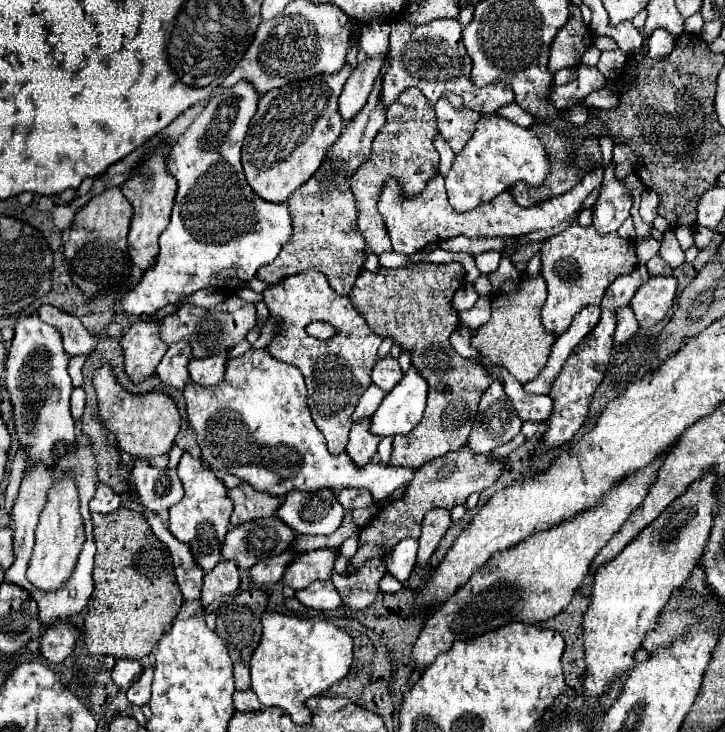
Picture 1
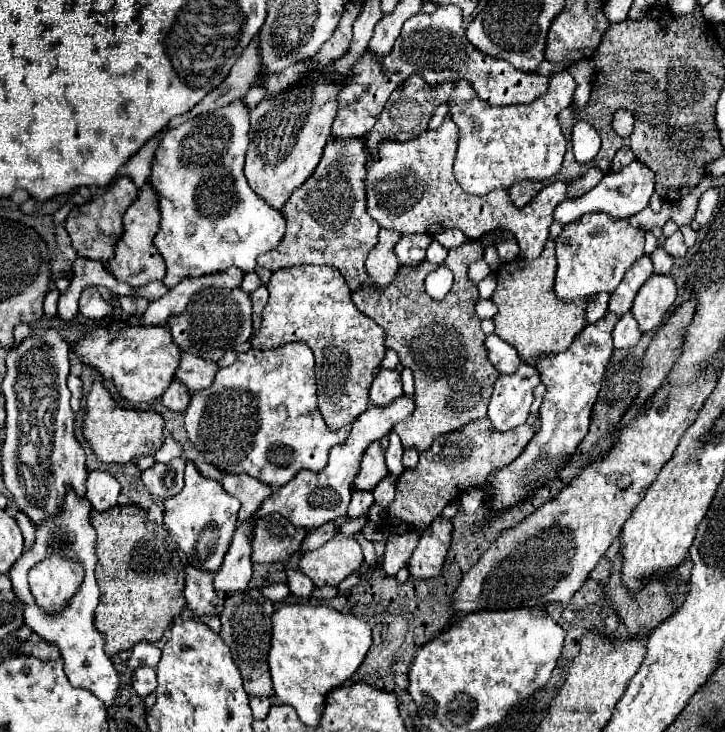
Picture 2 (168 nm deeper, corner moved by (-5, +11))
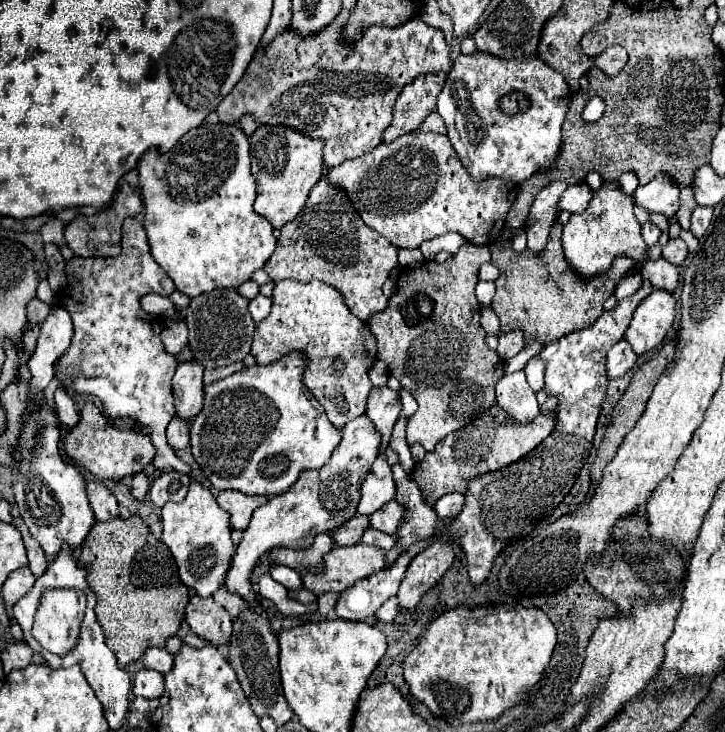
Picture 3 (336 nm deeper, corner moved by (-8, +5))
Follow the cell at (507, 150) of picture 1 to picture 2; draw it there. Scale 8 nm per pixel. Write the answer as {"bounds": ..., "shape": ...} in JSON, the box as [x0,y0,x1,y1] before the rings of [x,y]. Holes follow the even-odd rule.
{"bounds":[450,71,576,195],"shape":[[[562,71],[558,75],[550,77],[550,89],[548,93],[528,105],[504,105],[504,107],[494,107],[476,97],[468,81],[456,81],[458,87],[450,95],[450,113],[454,123],[460,129],[460,139],[458,139],[458,153],[454,161],[454,175],[458,185],[470,193],[470,195],[486,195],[494,189],[508,189],[510,185],[518,181],[544,181],[554,177],[560,171],[562,157],[566,151],[566,141],[562,137],[560,125],[558,125],[558,113],[566,109],[572,103],[572,95],[576,91],[576,81],[568,71]]]}

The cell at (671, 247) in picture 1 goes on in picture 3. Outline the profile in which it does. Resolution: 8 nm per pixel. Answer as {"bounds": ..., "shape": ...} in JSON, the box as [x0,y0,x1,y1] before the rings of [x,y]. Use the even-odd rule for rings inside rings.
{"bounds":[663,239,687,265],"shape":[[[669,239],[669,243],[663,247],[663,259],[673,265],[681,265],[685,257],[687,257],[687,245],[681,239]]]}

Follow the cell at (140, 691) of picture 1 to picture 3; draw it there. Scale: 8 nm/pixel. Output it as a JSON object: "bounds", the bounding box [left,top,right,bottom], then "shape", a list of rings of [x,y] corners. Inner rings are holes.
{"bounds":[133,669,163,699],"shape":[[[141,669],[135,675],[135,685],[133,685],[133,693],[145,699],[159,699],[163,695],[163,675],[151,669]]]}

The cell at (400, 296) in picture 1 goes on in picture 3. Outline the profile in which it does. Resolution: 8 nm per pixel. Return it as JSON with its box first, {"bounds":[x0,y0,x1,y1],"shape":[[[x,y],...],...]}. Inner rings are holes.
{"bounds":[367,243,505,451],"shape":[[[465,243],[465,245],[463,245],[451,259],[447,259],[445,263],[423,261],[421,265],[411,267],[411,269],[403,267],[403,269],[399,271],[397,291],[395,291],[395,295],[389,299],[387,309],[381,311],[381,313],[377,313],[377,315],[373,315],[373,317],[367,321],[371,333],[373,333],[375,339],[377,339],[377,359],[381,359],[381,361],[387,365],[389,375],[393,375],[395,379],[399,379],[401,387],[407,389],[407,391],[415,397],[415,401],[419,403],[419,409],[417,409],[415,415],[411,415],[409,421],[407,421],[407,443],[409,443],[409,445],[419,443],[419,445],[425,447],[425,451],[433,451],[435,445],[437,445],[445,435],[449,435],[449,433],[453,433],[453,431],[465,427],[469,421],[477,419],[477,415],[481,415],[481,411],[485,411],[485,407],[493,405],[493,403],[495,403],[495,385],[497,385],[497,381],[505,375],[505,363],[499,359],[499,355],[497,355],[495,351],[487,349],[487,345],[485,345],[485,331],[481,331],[481,325],[479,325],[479,303],[477,303],[477,297],[475,297],[475,285],[477,285],[477,281],[479,281],[479,277],[477,277],[477,275],[479,275],[479,267],[481,267],[483,263],[487,263],[487,261],[489,261],[489,249],[487,249],[487,247],[483,247],[483,245],[473,245],[473,243]]]}

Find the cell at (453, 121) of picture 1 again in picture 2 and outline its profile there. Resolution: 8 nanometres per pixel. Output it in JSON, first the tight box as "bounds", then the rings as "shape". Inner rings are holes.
{"bounds":[366,115,568,261],"shape":[[[448,115],[436,131],[424,131],[408,143],[384,143],[384,145],[380,145],[380,155],[376,159],[368,161],[368,175],[366,175],[370,217],[374,217],[380,223],[380,227],[400,231],[402,235],[410,235],[410,233],[434,235],[434,233],[440,233],[444,229],[458,227],[460,231],[464,231],[466,237],[480,239],[490,231],[508,229],[518,237],[520,257],[526,261],[534,261],[542,253],[544,243],[548,239],[548,229],[552,225],[554,207],[568,197],[568,183],[552,183],[552,185],[544,187],[528,205],[524,205],[520,209],[516,205],[512,205],[512,199],[510,199],[506,189],[496,189],[484,197],[468,195],[466,191],[462,191],[456,185],[454,173],[452,173],[456,145],[458,145],[458,127],[452,121],[452,115]]]}

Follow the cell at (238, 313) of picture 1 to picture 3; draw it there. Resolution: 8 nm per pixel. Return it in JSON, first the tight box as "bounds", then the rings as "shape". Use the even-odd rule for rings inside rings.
{"bounds":[183,289,255,367],"shape":[[[237,289],[211,291],[191,299],[189,307],[183,311],[185,323],[189,327],[189,347],[195,361],[203,367],[223,367],[235,361],[243,361],[251,351],[255,321],[247,311],[247,299],[239,295]]]}

